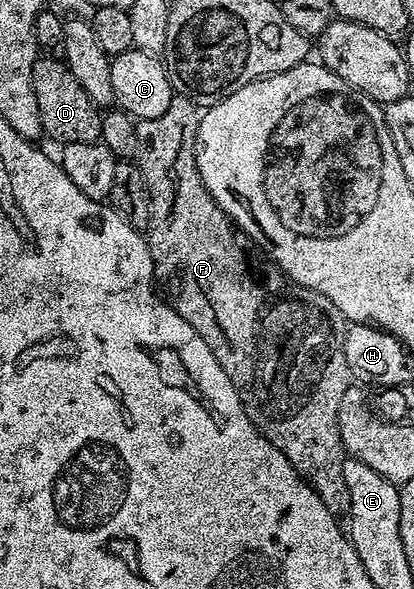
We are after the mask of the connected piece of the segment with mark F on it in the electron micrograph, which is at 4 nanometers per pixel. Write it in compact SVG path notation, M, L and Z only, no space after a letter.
M173 94L170 109L166 109L166 113L162 113L162 117L141 119L136 124L138 149L140 150L138 166L140 172L146 177L146 185L152 202L146 238L156 274L155 286L164 302L176 310L178 317L182 317L182 321L189 323L194 329L194 333L198 333L198 337L202 337L202 341L206 341L206 345L210 345L214 357L218 357L218 365L222 365L222 369L226 369L226 377L230 377L230 385L234 385L234 389L238 389L238 397L242 401L250 421L254 421L256 428L287 457L290 465L294 465L296 472L312 486L314 493L318 493L318 497L322 497L326 509L330 509L332 515L347 516L350 509L350 489L346 489L346 477L342 477L342 465L346 458L346 452L342 445L340 422L338 421L338 409L342 402L342 393L346 393L346 389L350 385L346 353L344 352L346 320L341 311L322 293L291 282L280 266L272 259L265 257L260 248L256 246L256 242L232 222L231 217L214 201L214 197L210 197L210 193L198 173L198 161L196 160L196 138L198 137L201 114L201 108L197 103L190 101L184 95Z

